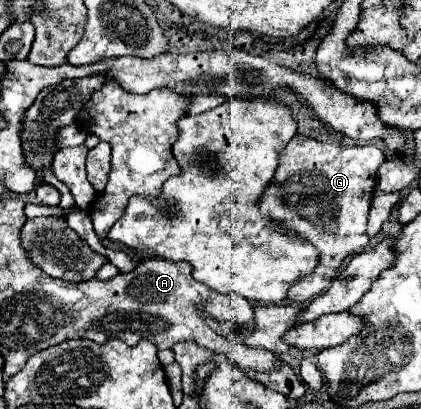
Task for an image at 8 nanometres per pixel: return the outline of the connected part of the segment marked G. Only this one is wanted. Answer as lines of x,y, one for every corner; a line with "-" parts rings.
296,135
284,155
272,185
264,191
260,199
260,211
268,217
288,221
288,227
294,227
300,237
312,241
320,249
320,265
312,277
298,281
288,295
288,301
304,305
312,297
326,291
338,275
338,269
346,257
352,257
370,245
366,235
368,211
372,195
376,191
378,167
386,161
384,153
374,145
338,145
338,143
320,143
306,135

